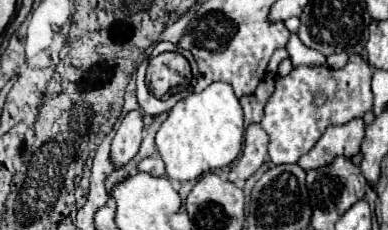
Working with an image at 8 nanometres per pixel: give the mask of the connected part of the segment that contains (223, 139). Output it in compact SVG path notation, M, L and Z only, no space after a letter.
M211 83L201 93L191 93L179 101L167 115L167 121L157 131L157 149L165 161L167 177L191 181L199 175L231 165L243 145L243 107L229 83Z

